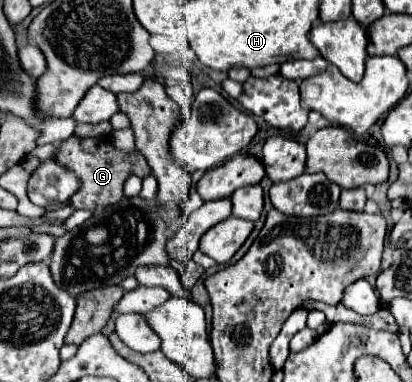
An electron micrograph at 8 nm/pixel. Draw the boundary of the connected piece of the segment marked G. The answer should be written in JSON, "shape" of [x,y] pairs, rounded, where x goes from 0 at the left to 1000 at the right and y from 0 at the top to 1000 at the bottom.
{"shape":[[[180,353],[180,359],[146,374],[146,395],[136,401],[131,416],[146,432],[165,437],[175,453],[184,453],[184,463],[194,469],[194,495],[189,495],[189,505],[180,505],[170,516],[165,537],[189,542],[189,547],[214,547],[214,552],[233,552],[238,542],[262,542],[262,537],[286,531],[301,516],[296,490],[301,490],[301,474],[316,453],[325,453],[335,463],[354,463],[369,453],[354,416],[340,401],[301,406],[272,385],[267,364],[252,369],[248,359],[199,364],[199,359]]]}

